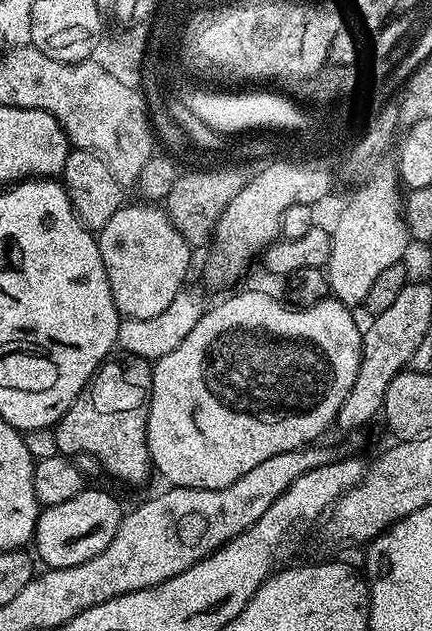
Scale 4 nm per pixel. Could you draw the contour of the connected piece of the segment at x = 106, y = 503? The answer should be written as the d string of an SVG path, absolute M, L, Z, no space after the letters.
M87 487L80 495L72 495L64 503L47 505L38 514L38 522L34 528L33 548L38 548L37 560L51 569L60 567L76 567L76 563L88 563L92 555L100 555L108 543L112 543L112 535L120 527L124 509L110 493L102 489Z

